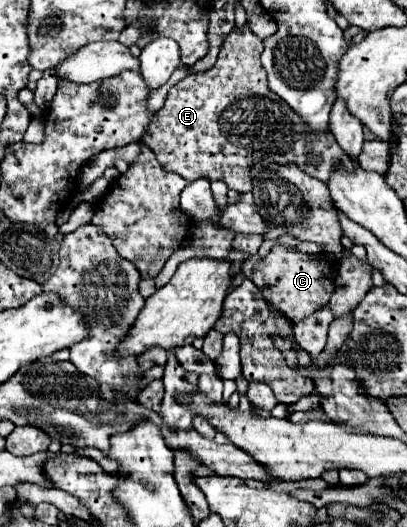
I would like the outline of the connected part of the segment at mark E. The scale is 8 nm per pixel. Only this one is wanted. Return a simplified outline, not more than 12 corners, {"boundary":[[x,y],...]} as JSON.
{"boundary":[[233,29],[143,143],[187,181],[251,191],[255,159],[327,181],[357,163],[269,91]]}

